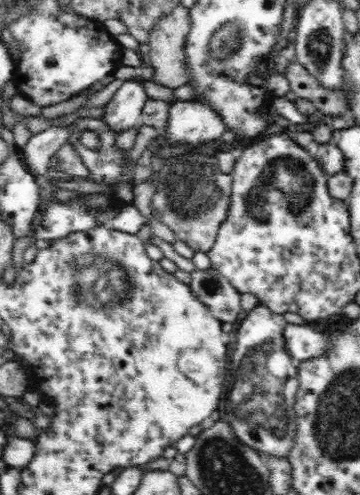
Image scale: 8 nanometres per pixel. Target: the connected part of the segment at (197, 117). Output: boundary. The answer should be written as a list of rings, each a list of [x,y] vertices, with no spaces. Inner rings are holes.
[[[179,101],[170,108],[167,140],[197,146],[222,138],[225,132],[223,117],[209,105]]]

